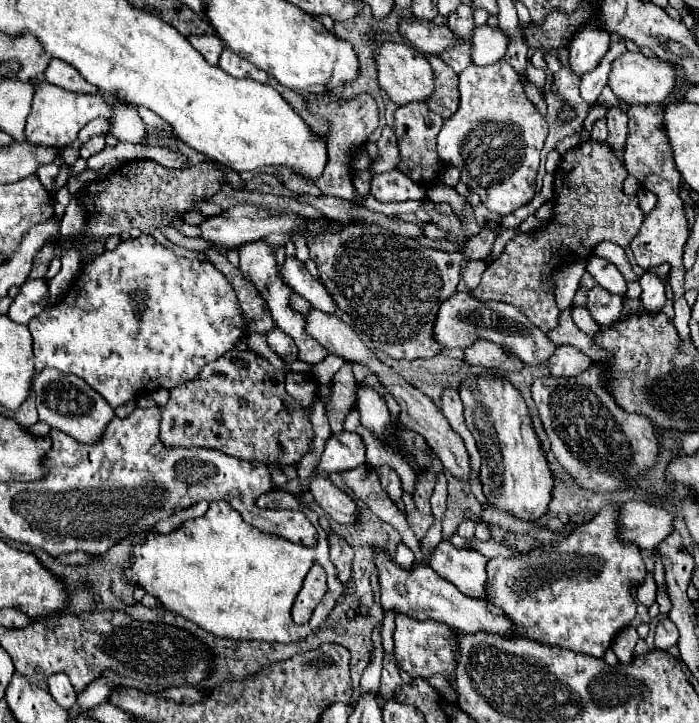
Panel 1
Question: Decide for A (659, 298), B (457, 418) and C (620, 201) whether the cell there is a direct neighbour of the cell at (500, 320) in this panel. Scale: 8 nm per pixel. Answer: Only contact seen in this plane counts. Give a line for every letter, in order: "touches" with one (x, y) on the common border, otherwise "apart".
A: apart
B: apart
C: touches (513, 306)

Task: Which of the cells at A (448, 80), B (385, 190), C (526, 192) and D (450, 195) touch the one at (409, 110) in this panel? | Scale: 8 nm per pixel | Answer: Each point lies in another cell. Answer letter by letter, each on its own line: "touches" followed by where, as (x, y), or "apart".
A: touches (435, 112)
B: touches (410, 178)
C: touches (436, 144)
D: touches (433, 184)

